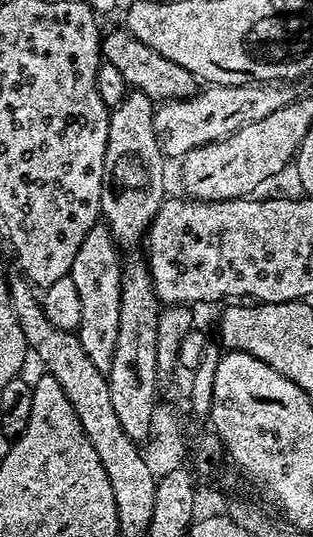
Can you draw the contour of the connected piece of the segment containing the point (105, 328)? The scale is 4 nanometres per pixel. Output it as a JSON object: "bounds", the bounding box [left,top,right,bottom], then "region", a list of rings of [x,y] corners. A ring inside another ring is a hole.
{"bounds":[70,225,122,373],"region":[[[97,225],[86,233],[78,253],[74,253],[74,265],[70,277],[74,281],[74,289],[78,289],[78,301],[82,301],[82,317],[78,334],[80,334],[79,350],[86,353],[88,363],[96,366],[100,371],[107,373],[114,357],[114,345],[118,341],[118,309],[120,308],[120,273],[122,270],[121,252],[118,244],[108,232],[107,226]]]}

